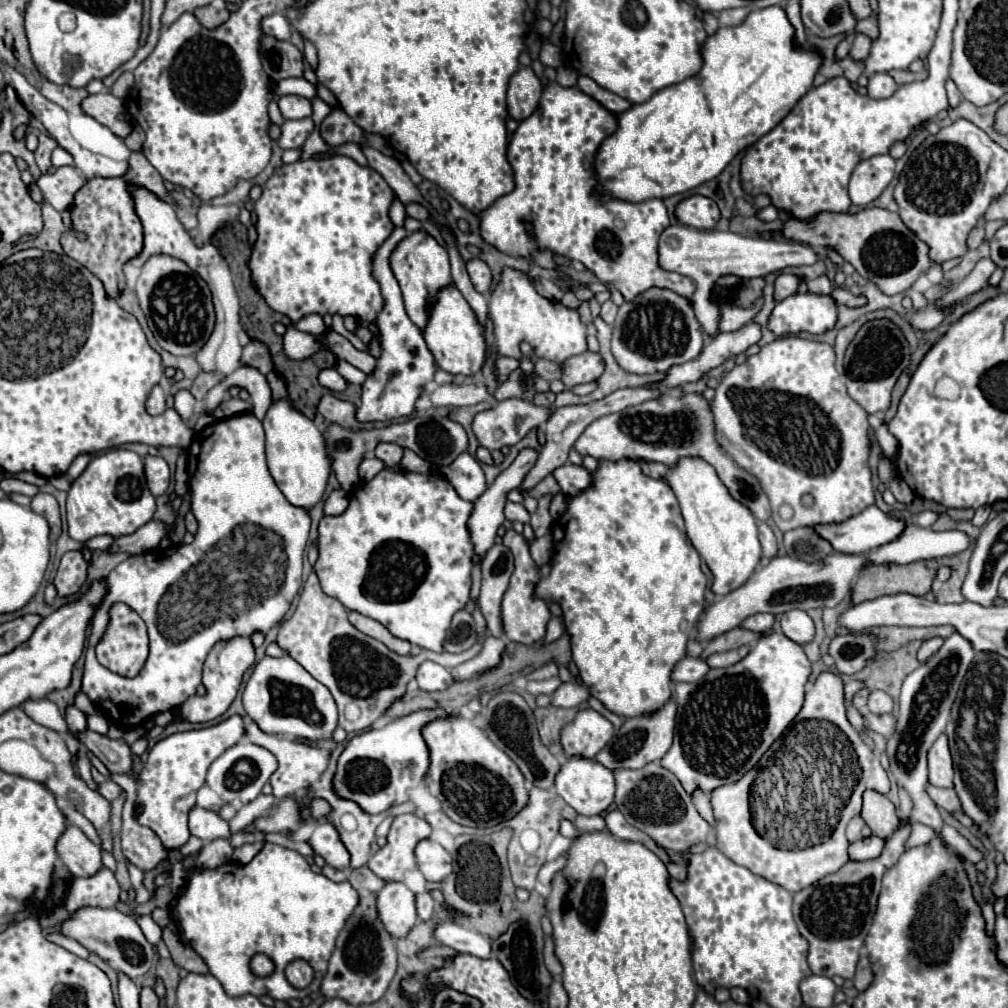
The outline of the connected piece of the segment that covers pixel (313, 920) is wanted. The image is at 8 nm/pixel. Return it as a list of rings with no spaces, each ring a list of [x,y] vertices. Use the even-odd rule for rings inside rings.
[[[267,842],[263,850],[245,866],[227,862],[215,870],[199,868],[193,870],[189,876],[183,894],[177,898],[171,918],[179,924],[183,940],[205,960],[211,974],[223,984],[229,996],[271,996],[273,1000],[291,1000],[291,998],[305,998],[311,992],[319,992],[319,984],[327,972],[327,962],[335,948],[335,940],[343,930],[347,918],[359,904],[359,894],[349,882],[333,882],[323,874],[315,874],[307,860],[289,848],[277,846]],[[255,954],[265,954],[275,962],[275,972],[267,978],[257,978],[251,968],[249,960]],[[297,958],[303,958],[315,970],[313,982],[305,990],[297,990],[285,978],[285,966]]]

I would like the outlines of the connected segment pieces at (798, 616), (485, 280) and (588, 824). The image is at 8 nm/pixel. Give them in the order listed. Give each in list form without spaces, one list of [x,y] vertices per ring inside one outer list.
[[[789,610],[781,616],[781,628],[783,634],[797,644],[807,644],[815,636],[815,626],[813,620],[809,618],[807,612],[803,610]]]
[[[471,258],[467,262],[467,272],[469,272],[471,282],[473,282],[473,286],[475,286],[477,292],[485,294],[491,288],[491,270],[489,270],[489,266],[483,260]]]
[[[577,816],[575,822],[579,832],[595,832],[595,830],[605,830],[605,820],[603,816]]]

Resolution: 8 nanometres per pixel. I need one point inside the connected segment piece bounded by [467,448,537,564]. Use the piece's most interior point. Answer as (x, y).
(487, 516)

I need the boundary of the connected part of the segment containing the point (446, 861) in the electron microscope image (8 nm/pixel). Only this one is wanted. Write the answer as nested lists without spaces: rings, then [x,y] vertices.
[[[421,840],[415,848],[415,858],[419,870],[429,882],[441,882],[445,876],[451,874],[449,852],[433,840]]]

